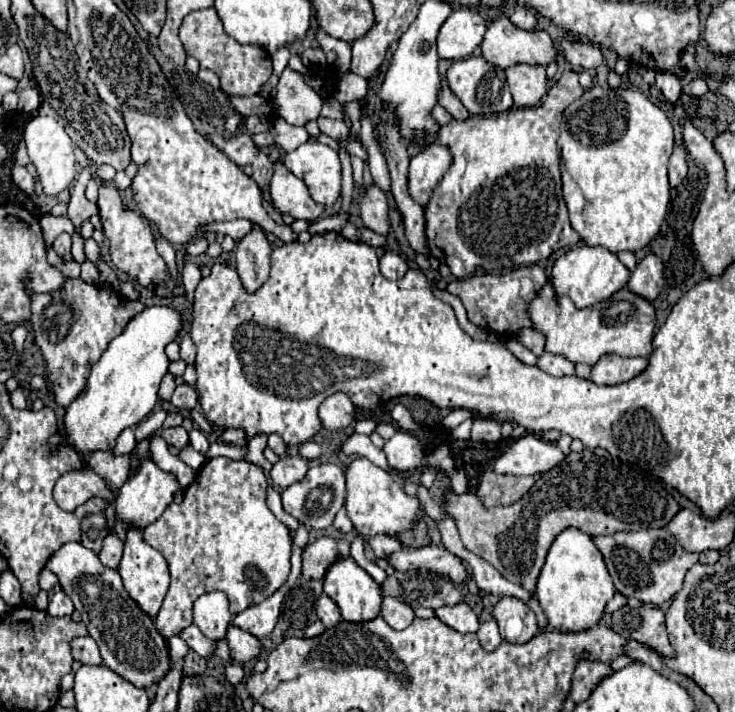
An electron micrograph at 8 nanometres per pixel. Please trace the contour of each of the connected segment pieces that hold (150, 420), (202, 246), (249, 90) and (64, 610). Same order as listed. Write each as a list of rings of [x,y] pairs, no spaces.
[[[160,410],[158,412],[153,413],[146,420],[141,422],[135,430],[136,441],[141,441],[145,439],[146,435],[144,432],[147,432],[147,437],[149,437],[158,429],[162,428],[166,416],[167,412]]]
[[[203,236],[193,238],[193,240],[187,244],[187,256],[197,256],[197,254],[203,254],[203,252],[207,252],[207,248],[209,248],[209,242],[207,242]]]
[[[213,8],[195,10],[183,18],[183,24],[179,28],[179,38],[183,42],[183,48],[187,54],[195,56],[201,64],[201,68],[213,70],[221,78],[221,88],[225,94],[235,96],[253,96],[261,90],[261,86],[269,80],[273,74],[271,58],[261,46],[251,44],[239,44],[231,36],[225,34],[223,24]]]
[[[57,590],[57,592],[53,594],[53,598],[51,598],[51,602],[49,602],[47,612],[49,612],[51,616],[55,616],[55,618],[63,618],[63,616],[71,616],[71,614],[75,612],[75,608],[73,608],[71,598],[69,598],[63,590]]]

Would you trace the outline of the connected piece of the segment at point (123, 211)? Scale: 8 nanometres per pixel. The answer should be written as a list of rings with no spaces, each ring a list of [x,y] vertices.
[[[105,182],[99,188],[97,208],[99,208],[101,224],[103,224],[103,234],[109,240],[109,256],[113,266],[125,272],[131,280],[135,280],[143,288],[153,290],[157,284],[165,284],[169,280],[169,270],[165,260],[155,252],[153,232],[147,218],[143,218],[143,214],[135,210],[129,210],[121,200],[119,190],[111,182]]]

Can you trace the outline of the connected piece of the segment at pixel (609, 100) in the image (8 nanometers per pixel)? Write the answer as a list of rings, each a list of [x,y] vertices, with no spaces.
[[[593,86],[565,108],[557,146],[561,150],[559,168],[563,176],[563,198],[569,208],[571,226],[579,232],[581,240],[589,246],[603,246],[611,252],[637,252],[645,248],[659,232],[669,204],[667,162],[675,142],[673,126],[665,112],[641,90]]]

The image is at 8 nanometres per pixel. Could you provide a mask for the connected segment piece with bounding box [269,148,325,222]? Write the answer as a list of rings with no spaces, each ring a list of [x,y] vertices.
[[[273,148],[269,158],[273,160],[273,178],[271,178],[271,200],[273,206],[283,212],[293,216],[295,220],[317,220],[325,208],[319,206],[311,196],[303,180],[299,180],[295,174],[291,174],[283,162],[279,160],[279,148]]]

